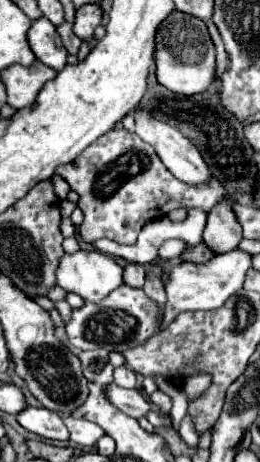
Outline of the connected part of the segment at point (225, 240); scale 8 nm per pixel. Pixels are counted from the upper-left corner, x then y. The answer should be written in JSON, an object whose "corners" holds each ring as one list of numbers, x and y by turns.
{"corners":[[224,199,212,207,208,221,202,233,202,243,212,249,214,255,232,251,242,241,242,227,236,221,236,215,230,209,230,203]]}

